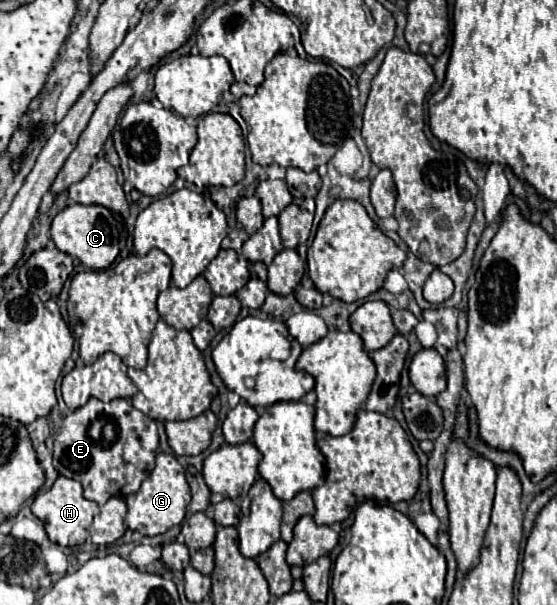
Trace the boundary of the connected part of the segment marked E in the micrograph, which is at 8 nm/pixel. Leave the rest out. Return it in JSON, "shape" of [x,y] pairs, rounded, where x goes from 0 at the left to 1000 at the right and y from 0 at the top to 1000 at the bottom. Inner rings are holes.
{"shape":[[[160,658],[160,664],[135,681],[127,681],[110,711],[99,721],[95,770],[106,783],[131,790],[149,800],[149,817],[156,826],[185,836],[196,823],[224,823],[250,810],[260,790],[278,774],[278,744],[285,737],[282,701],[257,681],[242,678],[232,661],[181,664]],[[185,711],[206,711],[206,724],[192,727]]]}

